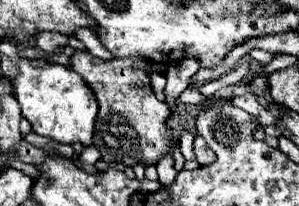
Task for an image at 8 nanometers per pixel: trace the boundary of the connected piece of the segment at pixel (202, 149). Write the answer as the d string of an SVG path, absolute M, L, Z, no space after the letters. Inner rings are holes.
M196 135L196 139L194 139L194 153L196 153L196 161L200 165L208 165L216 157L216 155L212 155L210 147L204 143L204 137L200 137L200 135Z

